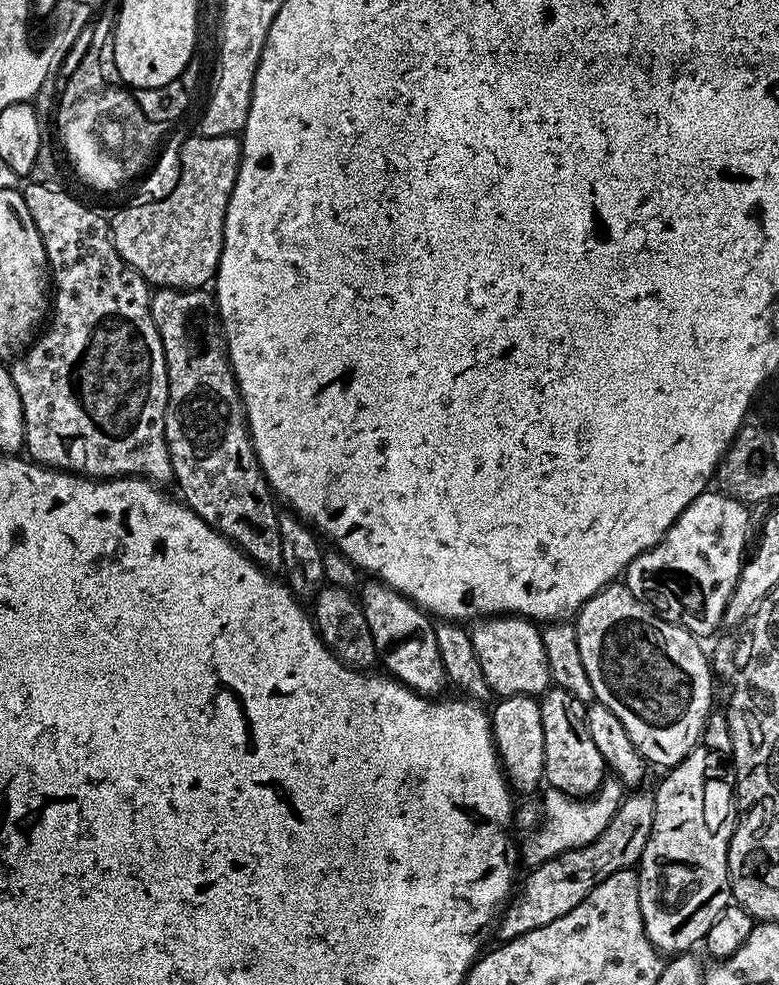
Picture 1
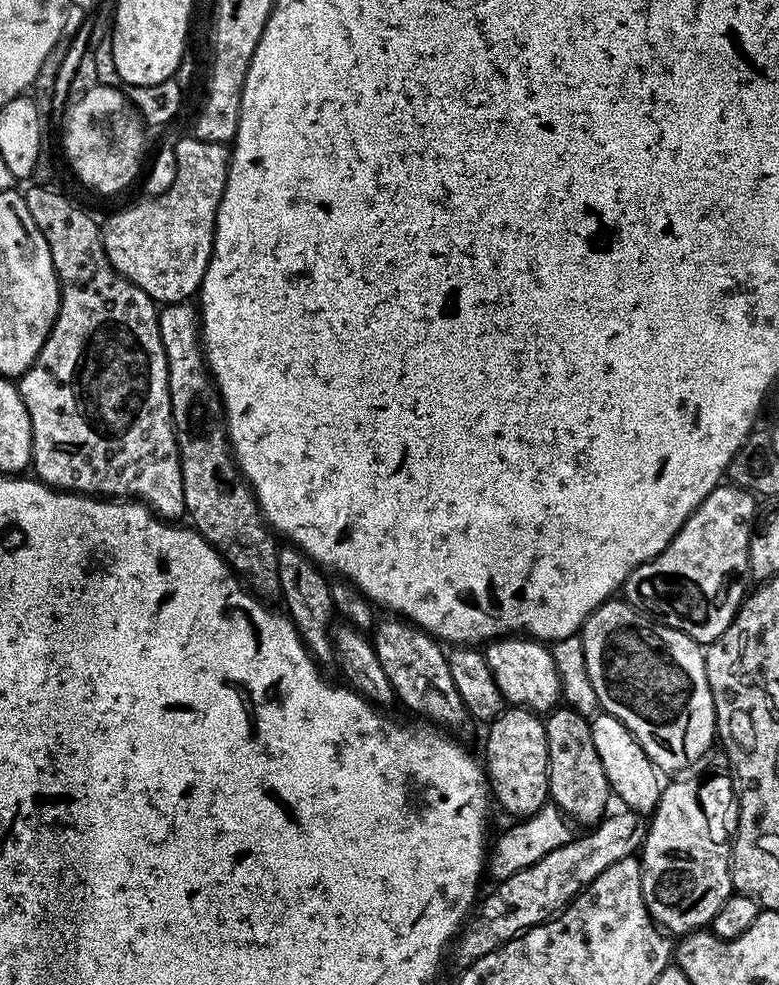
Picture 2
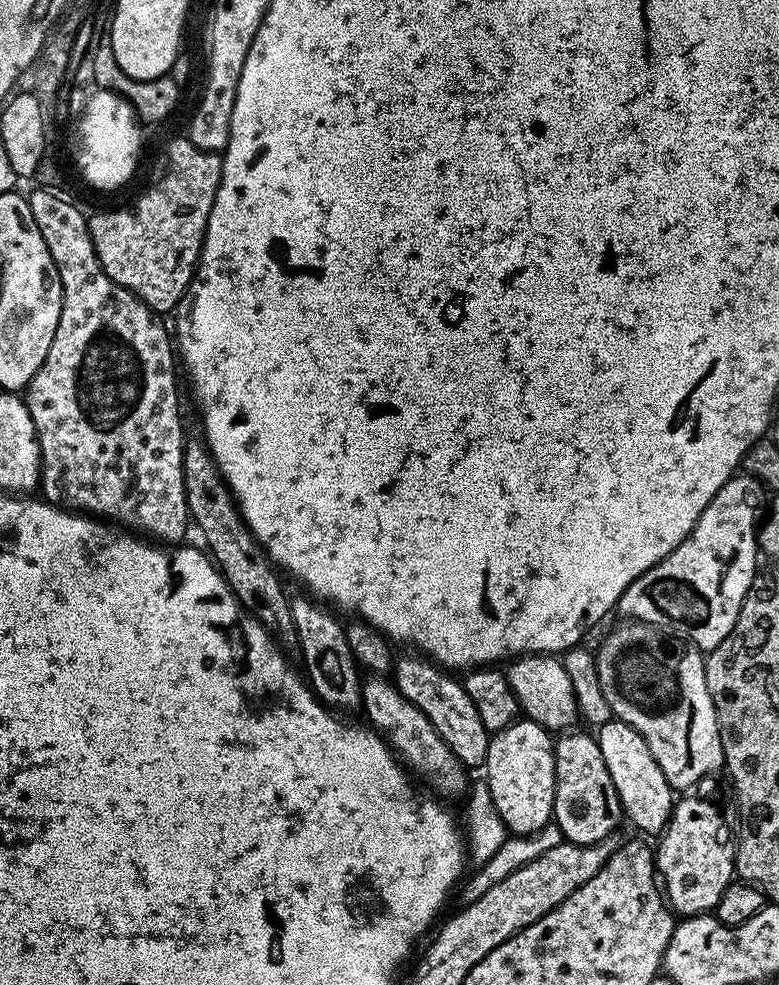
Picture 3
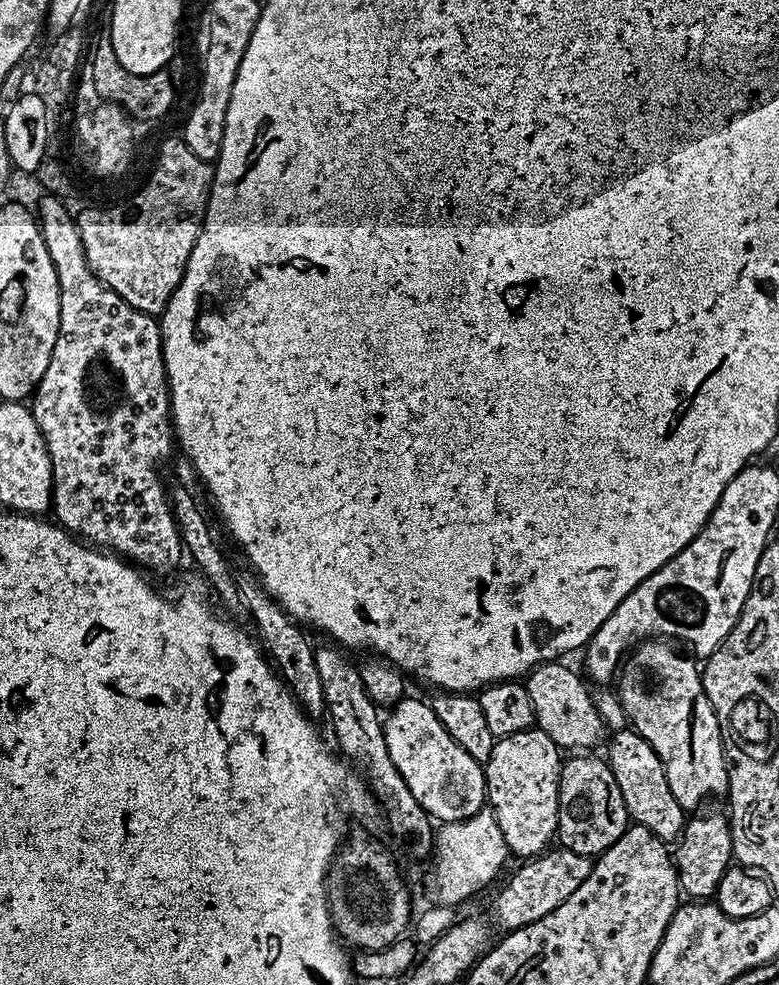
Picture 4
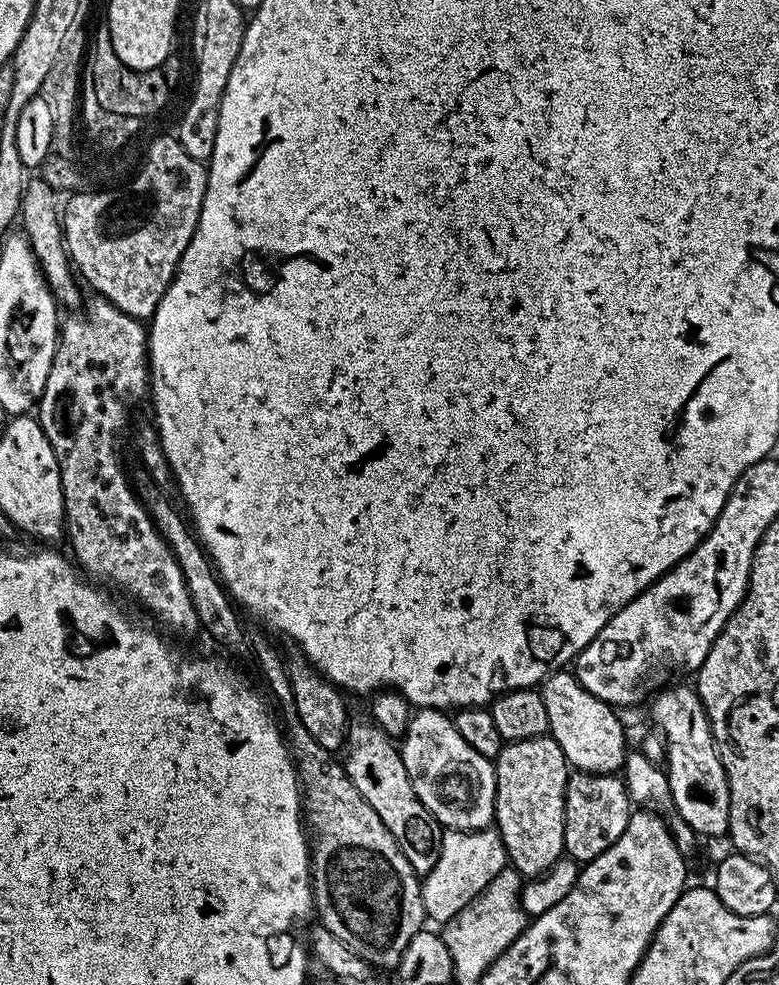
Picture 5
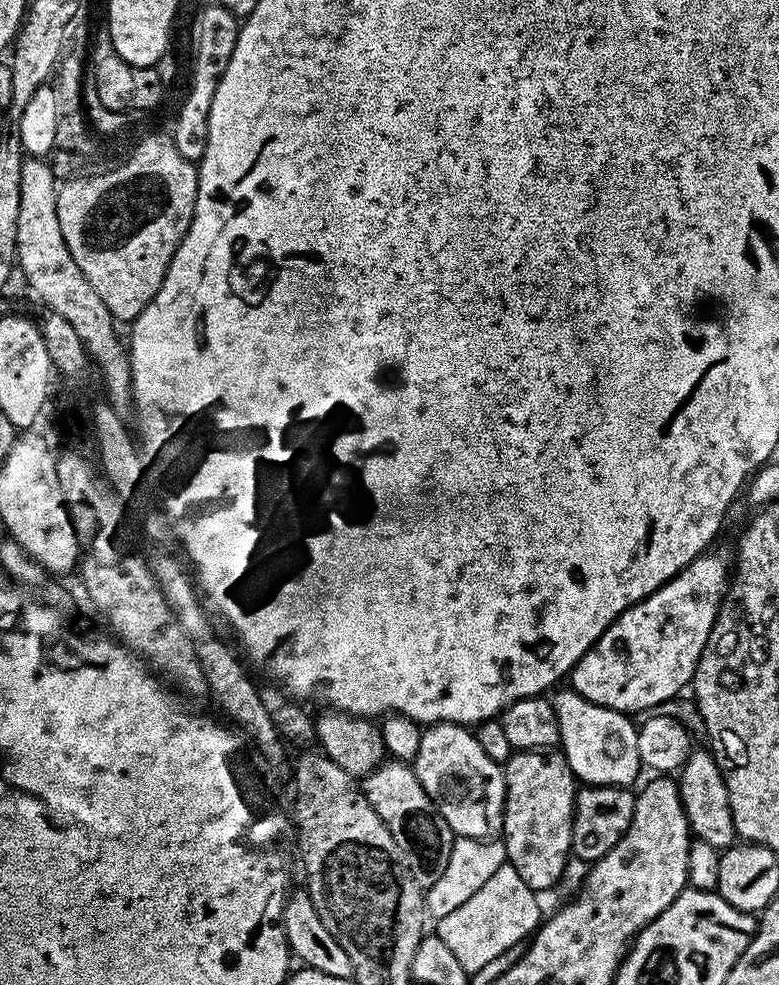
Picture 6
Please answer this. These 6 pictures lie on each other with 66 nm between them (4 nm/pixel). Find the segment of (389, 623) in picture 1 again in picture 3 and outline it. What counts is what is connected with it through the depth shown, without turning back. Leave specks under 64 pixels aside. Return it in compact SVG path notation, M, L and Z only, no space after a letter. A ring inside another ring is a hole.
M408 654L395 661L394 664L394 683L396 689L426 718L430 718L430 726L438 730L442 742L457 756L465 769L478 770L484 768L484 763L490 750L492 736L486 730L482 717L478 714L474 702L470 702L470 694L466 694L463 683L459 679L455 680L451 671L445 670L439 664L433 662L424 654Z

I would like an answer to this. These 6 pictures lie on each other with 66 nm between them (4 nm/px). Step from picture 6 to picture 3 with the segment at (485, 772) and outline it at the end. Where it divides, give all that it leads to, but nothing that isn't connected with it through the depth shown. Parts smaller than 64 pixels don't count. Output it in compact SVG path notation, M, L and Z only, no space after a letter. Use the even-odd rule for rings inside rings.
M369 675L363 681L360 698L362 712L368 715L367 723L388 741L393 753L413 773L416 771L422 779L429 780L440 792L453 792L462 797L465 795L470 780L469 777L464 777L464 765L446 746L446 742L442 742L438 730L430 726L430 718L426 718L426 714L422 714L422 710L414 706L414 702L410 702L400 693L391 679Z

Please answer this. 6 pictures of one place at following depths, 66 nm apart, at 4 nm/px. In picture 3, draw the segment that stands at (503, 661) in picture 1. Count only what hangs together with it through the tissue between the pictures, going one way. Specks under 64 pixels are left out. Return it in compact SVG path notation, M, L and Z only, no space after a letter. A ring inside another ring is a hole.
M552 654L517 656L507 665L506 675L520 703L520 711L527 719L538 722L553 734L563 733L575 725L572 723L578 720L576 698L563 659Z

